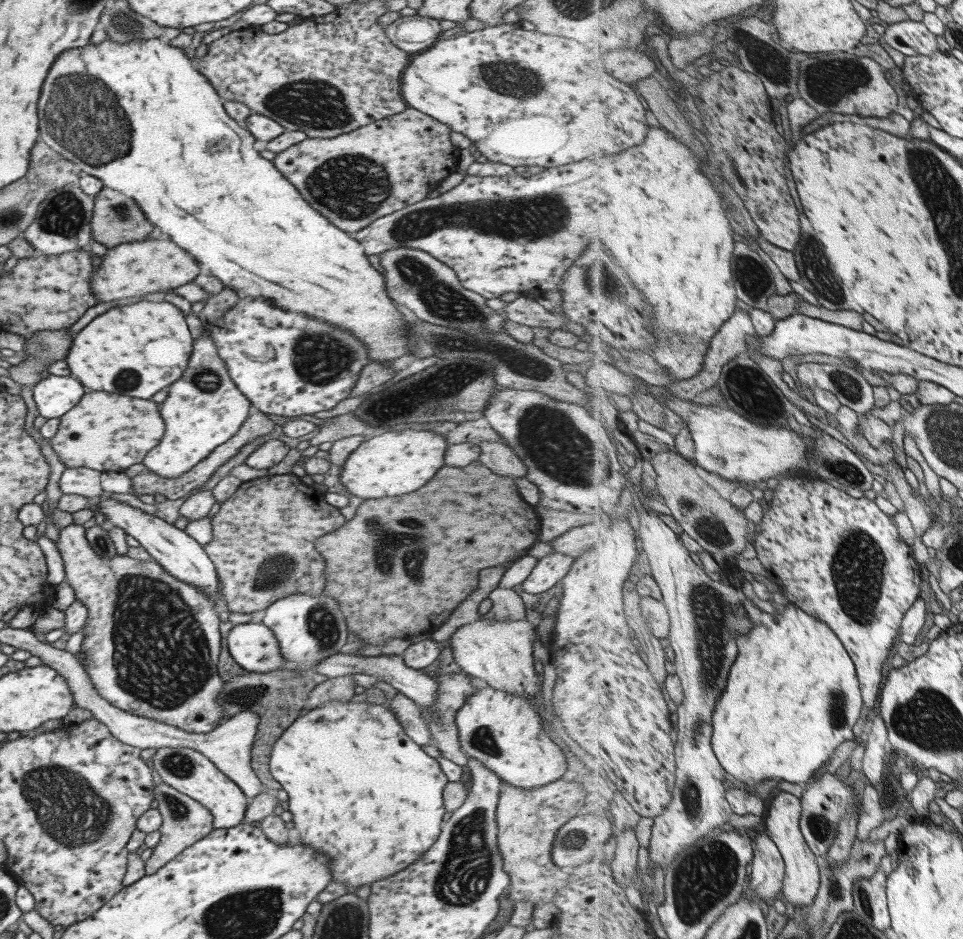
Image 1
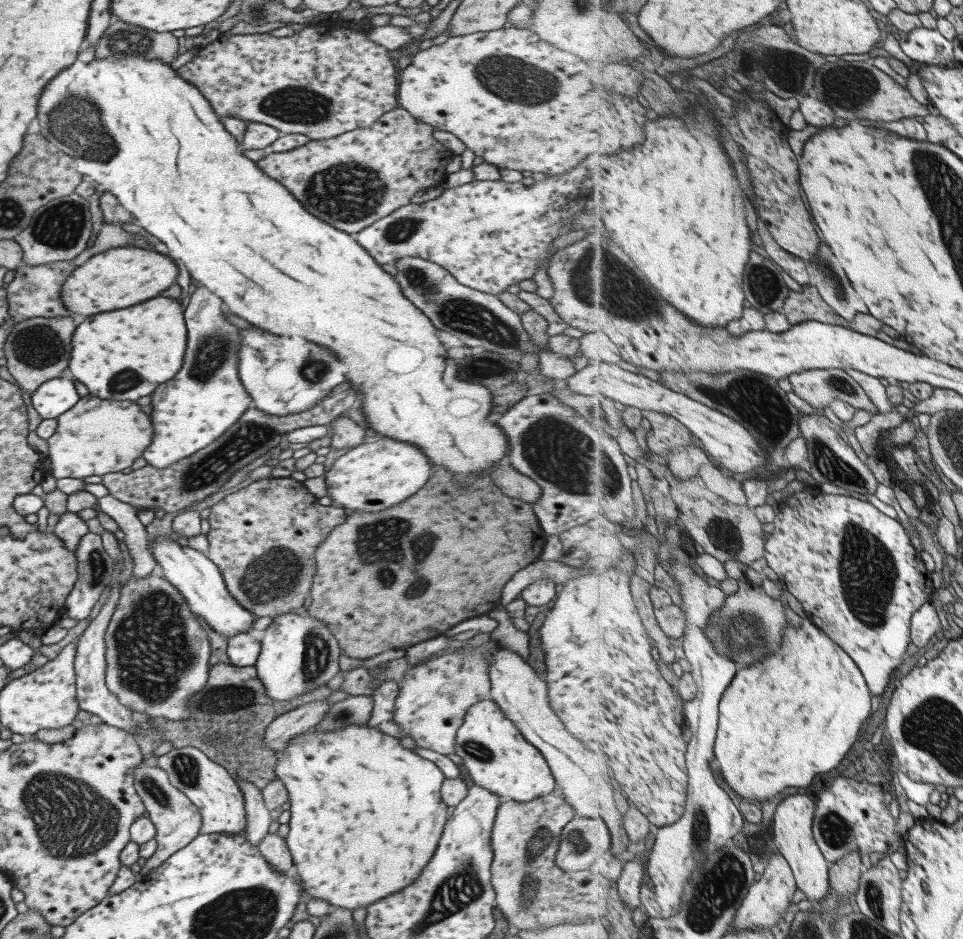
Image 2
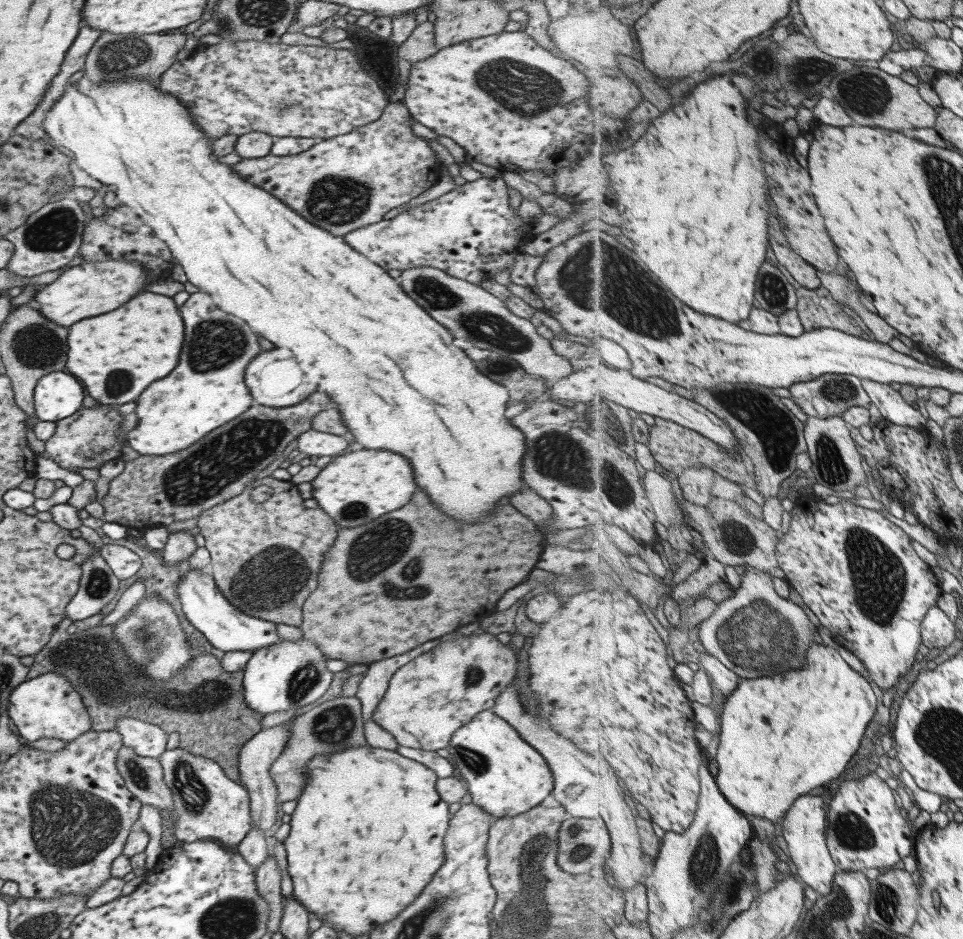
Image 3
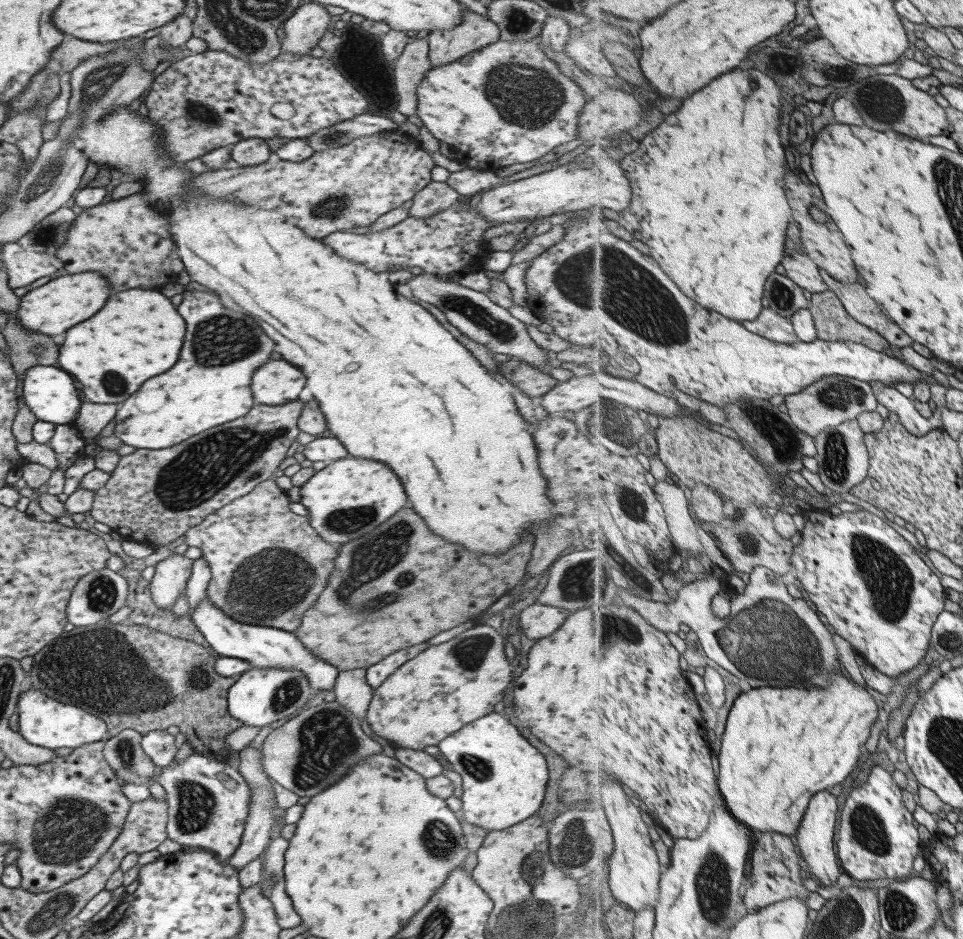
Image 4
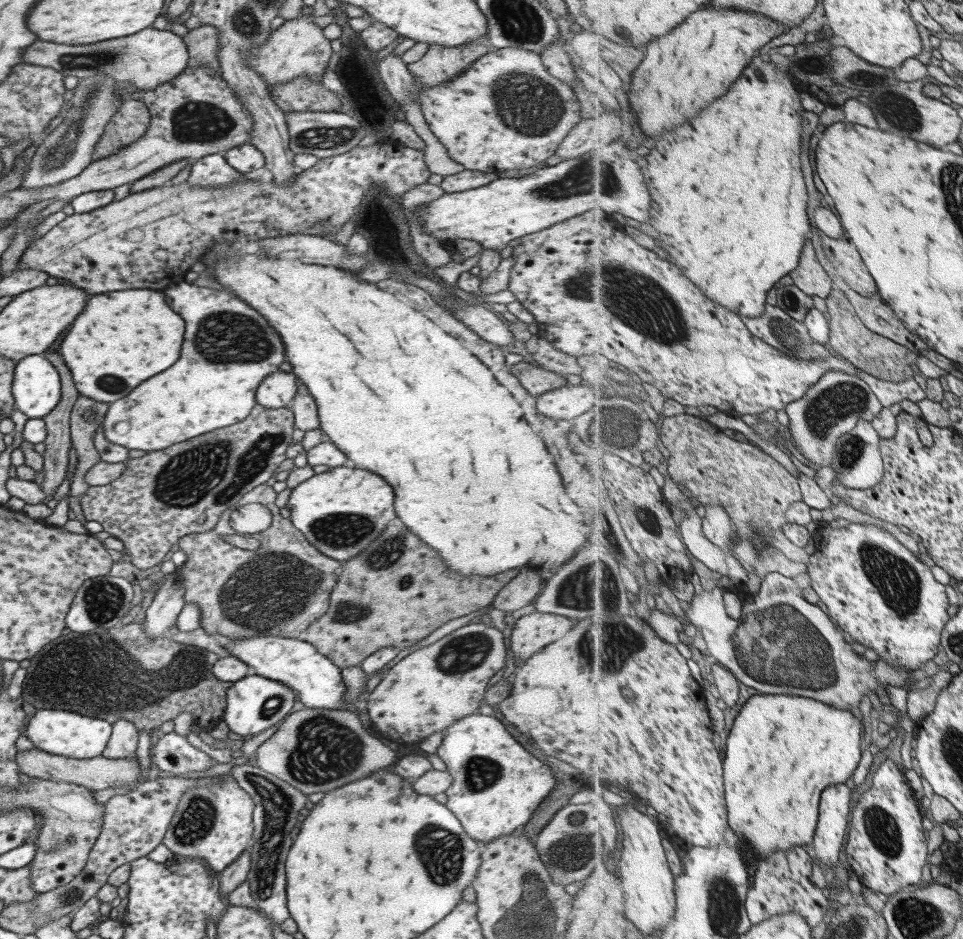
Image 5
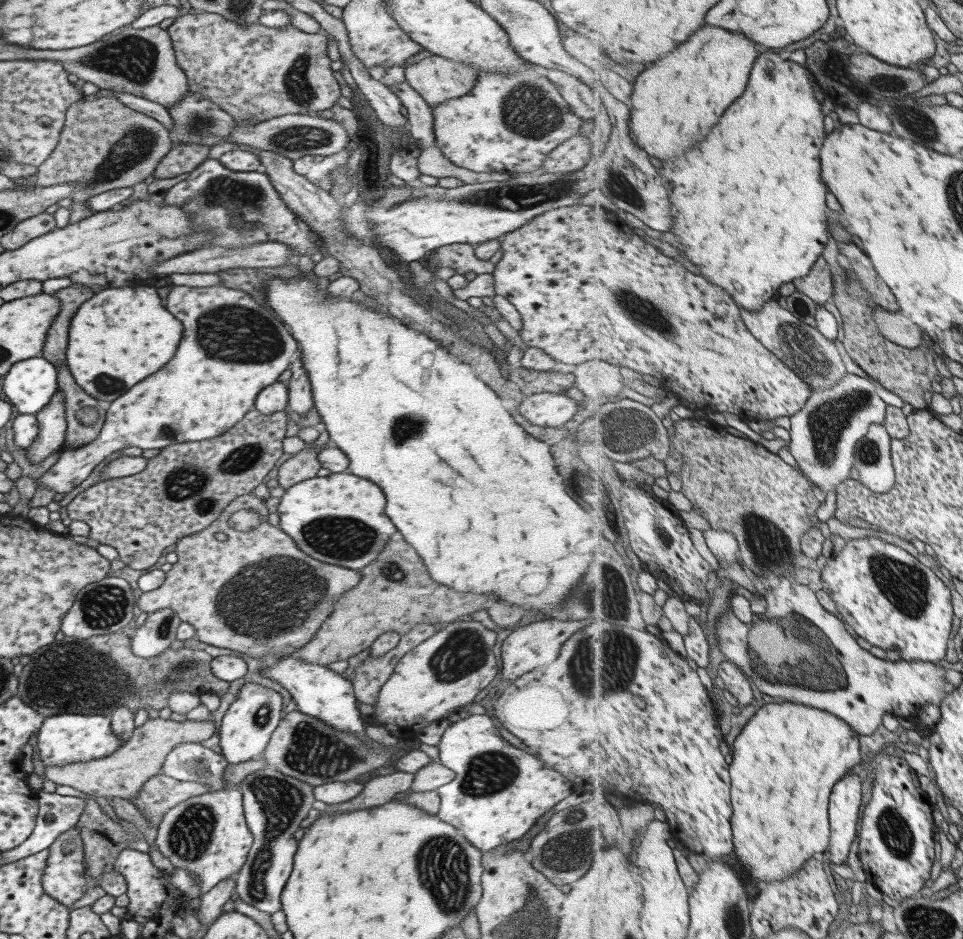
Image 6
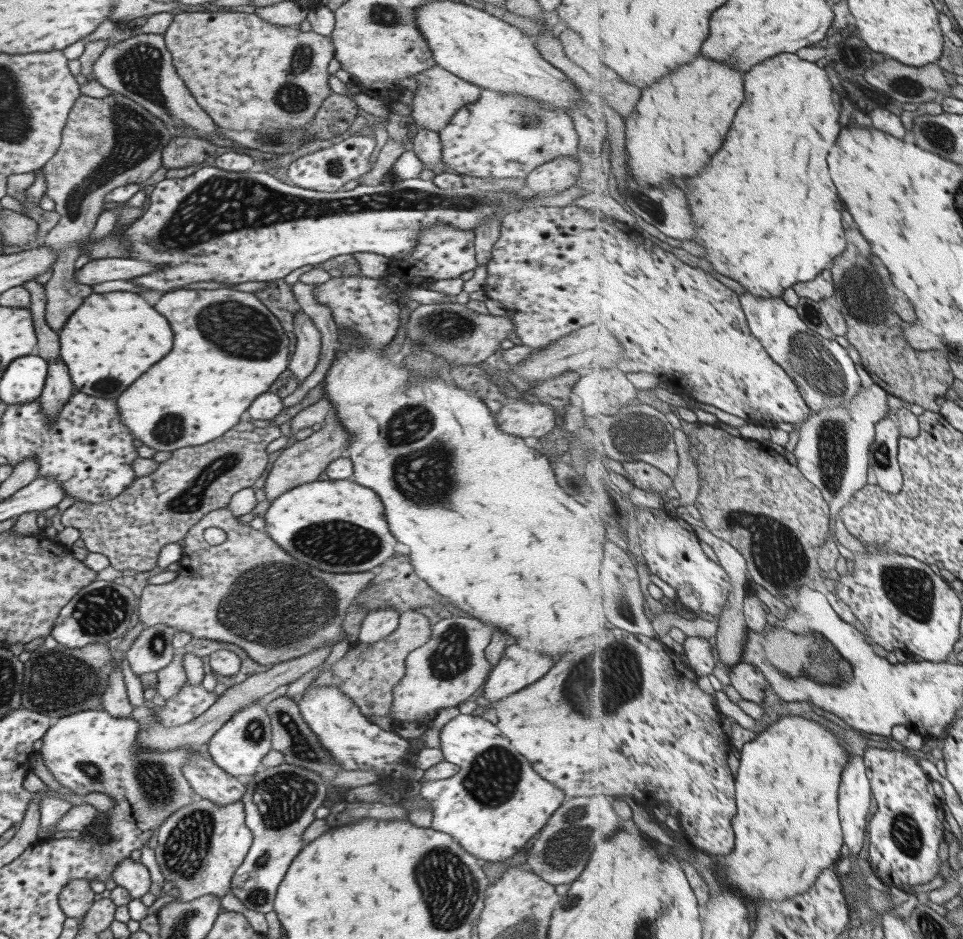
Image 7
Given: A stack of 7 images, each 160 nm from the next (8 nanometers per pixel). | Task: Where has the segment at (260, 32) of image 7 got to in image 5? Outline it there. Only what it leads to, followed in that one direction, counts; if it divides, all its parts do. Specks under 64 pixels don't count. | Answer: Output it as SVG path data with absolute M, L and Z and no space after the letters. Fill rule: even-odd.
M309 15L284 21L277 30L269 33L269 38L265 40L261 50L257 50L255 54L249 54L246 62L248 66L252 66L257 75L261 75L266 87L271 87L275 83L293 81L301 75L319 81L327 68L327 60L332 52L330 42L323 37L322 32L323 30L309 19ZM199 26L182 37L188 58L186 68L208 66L220 73L217 59L217 30L213 26Z

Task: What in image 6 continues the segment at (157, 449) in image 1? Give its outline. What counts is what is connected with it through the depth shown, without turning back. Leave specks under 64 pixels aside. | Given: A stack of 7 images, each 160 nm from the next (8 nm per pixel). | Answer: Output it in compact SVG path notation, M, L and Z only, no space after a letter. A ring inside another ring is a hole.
M173 285L165 298L165 310L169 310L183 326L183 338L173 354L173 360L157 370L157 374L145 378L145 382L137 382L137 386L129 388L125 394L121 394L121 398L112 400L106 409L98 435L79 448L61 450L57 461L36 478L36 488L40 486L41 489L49 489L57 494L69 493L85 480L103 457L120 448L133 446L142 450L161 449L179 442L205 440L223 434L253 408L256 394L265 386L273 384L277 376L288 369L297 354L297 344L293 342L283 323L277 320L277 316L273 316L270 309L263 304L259 306L250 294L240 288L231 290L219 285L210 288ZM235 350L243 356L243 360L247 360L247 364L251 364L251 370L247 370L247 366L241 366L239 358L231 354Z

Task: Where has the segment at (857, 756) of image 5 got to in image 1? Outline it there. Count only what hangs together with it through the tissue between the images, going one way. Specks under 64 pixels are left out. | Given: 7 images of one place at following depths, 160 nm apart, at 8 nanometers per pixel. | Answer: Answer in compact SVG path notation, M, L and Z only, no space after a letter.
M793 603L774 614L763 611L760 621L747 636L738 638L737 666L732 666L713 715L712 748L726 772L744 784L774 779L809 782L843 742L855 738L853 728L864 697L856 663L827 622Z

